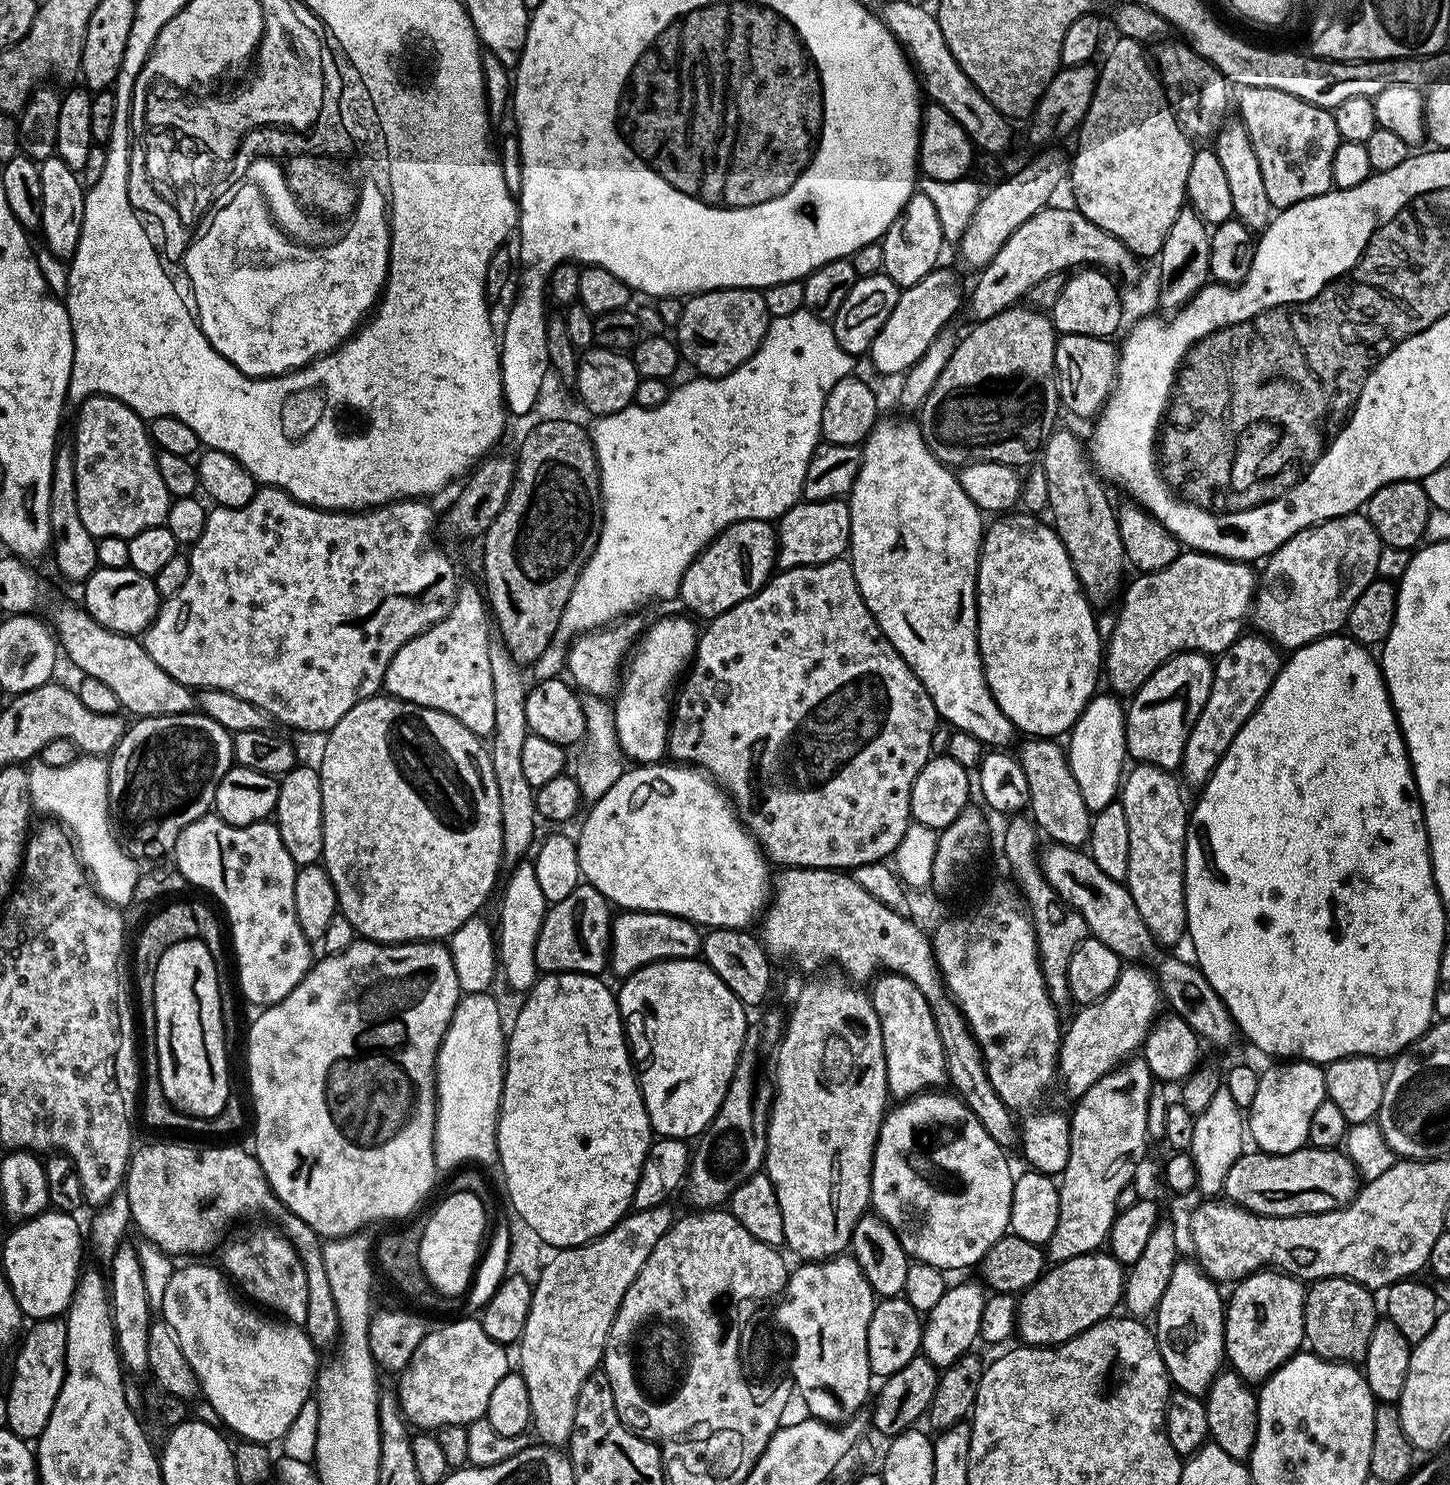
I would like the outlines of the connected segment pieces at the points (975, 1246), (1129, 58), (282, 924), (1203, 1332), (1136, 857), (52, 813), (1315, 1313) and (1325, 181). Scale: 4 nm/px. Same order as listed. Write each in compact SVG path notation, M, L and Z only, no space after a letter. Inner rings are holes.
M944 1090L918 1092L915 1096L910 1096L907 1100L897 1103L896 1109L893 1107L885 1115L872 1159L872 1198L870 1204L875 1215L882 1217L892 1227L894 1234L898 1234L898 1242L902 1242L902 1246L913 1261L929 1264L941 1270L949 1270L948 1268L968 1268L971 1264L972 1267L979 1265L980 1259L988 1253L990 1246L994 1246L994 1242L998 1242L1000 1237L1009 1231L1008 1219L1010 1218L1014 1171L1012 1172L1011 1166L1008 1165L1009 1153L1001 1148L998 1142L994 1142L994 1138L990 1138L990 1134L986 1134L982 1122L978 1122L978 1118L964 1105L964 1101L951 1091L948 1091L949 1093L940 1091Z
M1120 36L1113 42L1112 49L1109 50L1108 57L1104 60L1104 65L1099 65L1096 89L1092 95L1088 112L1078 129L1078 135L1075 137L1075 139L1077 138L1076 153L1070 156L1070 184L1072 180L1072 196L1076 199L1073 200L1075 208L1083 216L1090 218L1090 222L1094 222L1094 226L1114 234L1114 238L1121 240L1135 256L1141 258L1152 256L1152 258L1156 258L1159 257L1162 250L1162 242L1166 242L1166 234L1170 234L1170 226L1174 226L1174 218L1178 218L1178 214L1186 206L1186 178L1190 174L1190 162L1192 161L1194 144L1188 133L1176 121L1176 115L1174 115L1172 107L1168 104L1164 88L1160 85L1157 69L1150 63L1149 53L1147 56L1144 50L1146 48L1143 43L1131 40L1130 37Z
M215 814L196 820L182 834L174 849L174 863L187 878L193 889L205 888L228 915L228 924L232 927L232 948L236 951L236 964L240 967L240 992L252 1004L267 1006L282 1002L302 982L302 978L312 969L313 941L302 934L294 910L294 878L297 865L290 858L282 842L282 834L275 823L261 822L245 828L236 828Z
M1180 1258L1176 1261L1170 1284L1162 1294L1162 1302L1154 1313L1154 1335L1156 1345L1162 1354L1162 1362L1168 1371L1169 1381L1179 1391L1203 1397L1214 1378L1222 1370L1226 1357L1224 1354L1224 1318L1226 1315L1226 1300L1218 1289L1217 1281L1212 1280L1202 1271L1195 1259Z
M1141 763L1135 767L1125 775L1118 796L1130 825L1130 866L1126 883L1130 898L1134 898L1134 906L1138 906L1138 914L1142 914L1142 922L1146 922L1153 940L1161 946L1172 946L1168 944L1183 941L1188 931L1184 851L1190 808L1187 803L1184 805L1181 781L1176 781L1169 769Z
M84 754L70 762L70 766L46 766L32 762L27 765L27 770L30 778L28 798L32 801L33 809L37 813L41 812L44 818L59 822L71 833L78 855L81 861L86 862L95 887L103 890L104 899L117 906L123 905L123 900L131 901L134 879L131 868L134 860L124 851L110 827L108 760Z
M1341 1276L1315 1281L1304 1293L1304 1338L1312 1353L1323 1360L1337 1360L1339 1364L1363 1365L1370 1346L1370 1334L1374 1334L1378 1319L1378 1300L1372 1296L1375 1295L1369 1289Z
M1249 88L1239 93L1240 97L1235 97L1234 104L1240 107L1238 119L1244 128L1250 134L1250 142L1254 146L1254 154L1258 154L1258 166L1262 166L1262 183L1266 185L1266 195L1269 196L1273 209L1289 208L1298 202L1302 202L1306 198L1314 198L1321 196L1327 192L1333 191L1332 182L1332 163L1334 162L1334 150L1338 150L1338 146L1342 143L1338 134L1338 126L1334 126L1334 118L1332 112L1327 108L1319 108L1310 102L1302 102L1302 98L1294 98L1294 94L1282 94L1274 90L1262 90L1261 88Z

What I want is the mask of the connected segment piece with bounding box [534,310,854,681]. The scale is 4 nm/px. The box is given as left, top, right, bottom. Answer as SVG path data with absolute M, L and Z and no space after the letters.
M801 310L794 314L771 317L766 334L756 353L732 372L719 378L697 378L687 382L681 388L672 388L666 402L662 402L662 406L654 410L629 406L614 414L595 417L591 421L593 424L590 424L590 435L596 451L596 465L600 471L600 513L602 514L600 537L594 546L592 556L584 563L584 568L580 571L574 590L566 602L566 610L562 610L558 635L550 642L548 649L536 659L535 679L537 681L555 680L565 671L570 641L577 634L607 628L609 624L623 617L639 613L641 611L639 608L643 604L650 603L651 600L668 600L671 596L673 599L679 593L680 583L690 562L694 562L697 554L718 533L729 528L731 524L736 524L739 520L776 522L794 505L801 503L806 466L814 454L816 445L822 440L820 427L822 426L822 406L826 406L826 394L830 394L830 390L834 390L834 386L842 382L842 378L853 375L852 364L854 364L854 357L846 350L842 350L842 346L838 346L838 338L834 338L831 323L818 318L813 312Z

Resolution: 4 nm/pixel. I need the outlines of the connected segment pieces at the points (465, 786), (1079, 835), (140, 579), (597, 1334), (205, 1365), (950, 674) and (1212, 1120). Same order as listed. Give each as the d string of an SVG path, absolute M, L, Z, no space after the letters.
M377 694L366 698L362 702L358 702L358 706L351 708L344 717L335 724L327 733L328 741L324 744L324 753L320 756L320 764L318 763L318 771L320 774L320 785L322 786L322 838L324 839L324 854L322 863L326 871L330 874L330 882L334 882L334 890L336 891L336 903L342 915L352 923L352 927L363 939L374 940L378 944L411 944L413 942L440 942L445 938L450 938L458 930L458 926L462 926L462 922L466 922L471 916L477 915L481 911L480 907L488 900L488 895L492 892L492 887L496 884L496 875L502 869L502 810L498 806L498 782L494 778L494 766L492 758L487 747L482 745L481 737L475 736L470 730L466 730L466 726L462 726L462 722L458 722L458 718L454 718L445 712L439 712L432 707L422 707L414 703L408 703L405 700L396 700L387 694Z
M1028 738L1018 751L1022 770L1026 770L1026 782L1030 786L1030 816L1037 829L1044 832L1054 844L1065 844L1071 848L1083 849L1088 843L1092 829L1093 813L1082 802L1082 790L1074 782L1074 774L1068 765L1068 754L1056 745L1052 738Z
M97 567L96 571L83 581L82 588L84 588L83 607L88 609L99 624L115 632L121 632L123 636L139 637L143 634L152 625L152 620L162 603L155 579L129 567Z
M663 1203L654 1206L650 1210L642 1210L641 1212L635 1210L629 1211L628 1215L620 1219L609 1232L602 1234L596 1240L591 1240L589 1244L580 1244L576 1248L559 1249L555 1253L556 1257L541 1270L540 1277L535 1277L532 1289L532 1301L530 1302L530 1314L526 1318L524 1333L520 1335L518 1341L518 1349L520 1348L520 1365L518 1365L518 1371L520 1377L526 1382L526 1390L530 1394L530 1410L532 1411L531 1427L534 1429L534 1432L536 1428L537 1434L544 1439L541 1441L545 1445L564 1446L567 1445L568 1439L571 1438L572 1427L574 1426L574 1410L578 1402L578 1394L582 1390L582 1382L586 1382L586 1378L590 1378L590 1374L601 1367L606 1338L610 1334L610 1326L618 1314L618 1306L622 1306L622 1298L626 1294L626 1290L630 1290L630 1282L634 1282L634 1278L638 1278L638 1270L642 1270L642 1266L646 1266L646 1258L650 1258L650 1250L654 1250L654 1246L658 1246L662 1234L666 1234L672 1229L674 1215L672 1216L672 1212L668 1207L667 1203Z
M196 1262L185 1263L188 1264L185 1268L177 1267L167 1283L162 1318L174 1326L182 1354L186 1362L190 1362L200 1383L203 1399L218 1410L221 1425L225 1429L233 1428L240 1438L267 1445L271 1445L272 1440L283 1441L302 1404L313 1395L318 1371L317 1348L310 1342L303 1327L280 1318L269 1318L263 1311L245 1303L219 1267L192 1263Z
M877 419L876 424L872 427L872 433L868 435L867 440L862 445L862 455L860 457L860 469L858 478L854 482L850 495L846 503L850 510L850 559L854 578L858 582L858 590L870 610L870 614L878 622L882 634L896 647L898 654L914 670L914 674L922 682L922 686L930 694L930 702L934 702L934 710L941 721L944 720L957 732L974 734L980 743L985 746L991 746L996 750L1004 750L1009 747L1008 743L1012 740L1014 726L1010 718L998 706L990 686L986 682L984 673L984 663L980 657L980 639L976 629L976 575L978 574L978 562L980 561L980 543L984 540L986 531L986 520L982 515L980 508L962 490L960 477L949 465L943 464L933 452L926 446L924 435L920 432L919 423L908 420L884 420Z
M1223 1084L1215 1091L1210 1105L1195 1117L1193 1141L1189 1152L1195 1164L1196 1190L1202 1194L1201 1197L1214 1198L1223 1191L1226 1174L1246 1150L1246 1118L1231 1097L1230 1090L1226 1090Z

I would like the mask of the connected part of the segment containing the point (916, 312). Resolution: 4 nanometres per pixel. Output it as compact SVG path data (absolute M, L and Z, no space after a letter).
M945 266L933 268L922 282L914 286L903 289L894 306L894 311L890 313L890 318L886 318L886 326L878 330L870 349L872 364L884 376L896 376L913 368L926 354L930 342L934 342L941 332L949 327L948 319L962 308L962 296L960 300L960 280Z

